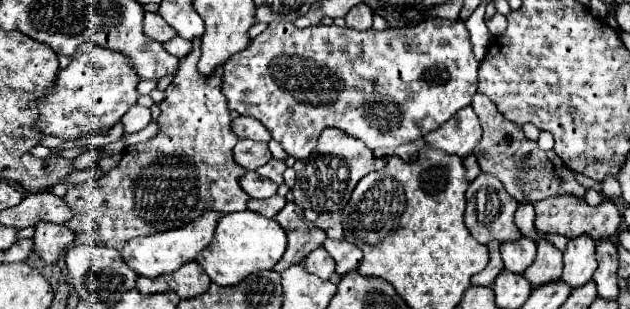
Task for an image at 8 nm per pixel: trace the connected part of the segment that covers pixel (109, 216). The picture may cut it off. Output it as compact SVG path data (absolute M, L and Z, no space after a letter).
M193 39L193 51L185 59L181 59L181 65L173 83L165 89L165 101L159 105L161 115L157 119L159 123L157 135L145 143L127 147L121 159L121 165L115 167L115 171L111 169L109 173L105 173L97 181L97 189L95 189L95 181L91 183L87 181L67 191L63 199L71 205L73 217L65 225L71 231L75 233L85 231L101 245L121 247L133 237L155 235L155 233L185 227L187 223L201 217L205 211L217 211L225 215L225 213L247 209L247 201L251 197L239 185L239 179L245 175L245 169L237 167L233 159L233 147L239 139L231 131L227 99L221 93L223 71L219 67L211 77L203 77L197 71L197 61L201 55L199 43L201 43L199 39Z

